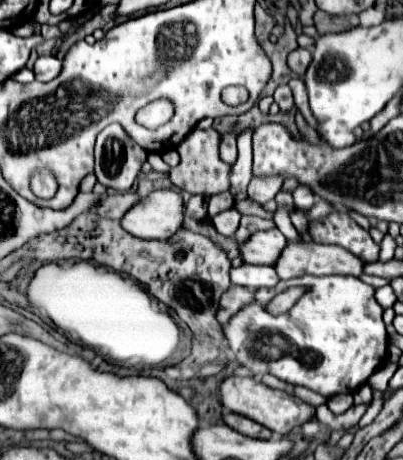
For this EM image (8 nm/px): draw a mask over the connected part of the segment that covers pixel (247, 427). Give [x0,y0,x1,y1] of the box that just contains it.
[223,413,273,439]

